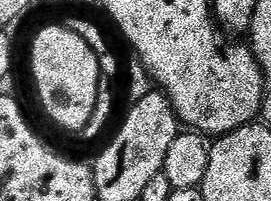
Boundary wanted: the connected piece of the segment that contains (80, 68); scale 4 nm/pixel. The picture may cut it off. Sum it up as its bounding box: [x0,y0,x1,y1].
[32,24,98,134]

